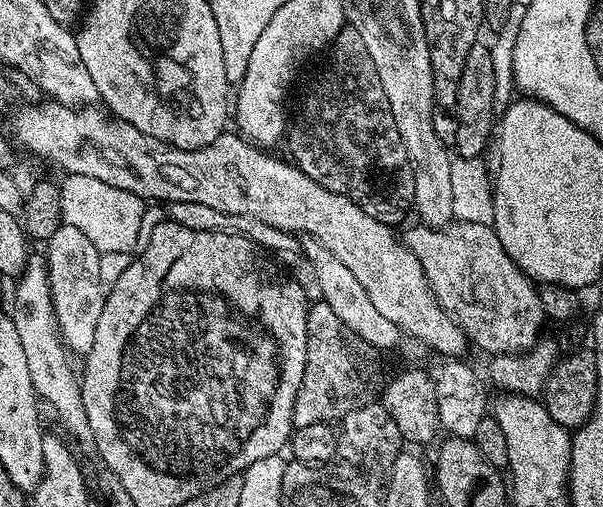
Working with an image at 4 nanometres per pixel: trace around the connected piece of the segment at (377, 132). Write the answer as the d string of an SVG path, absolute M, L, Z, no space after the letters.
M349 25L337 32L327 56L327 67L308 88L299 115L290 123L285 138L286 145L291 145L290 161L329 192L349 196L365 216L398 227L398 222L408 221L407 214L409 218L415 204L413 172L393 120L389 96L381 88L381 76L375 73L360 34Z

